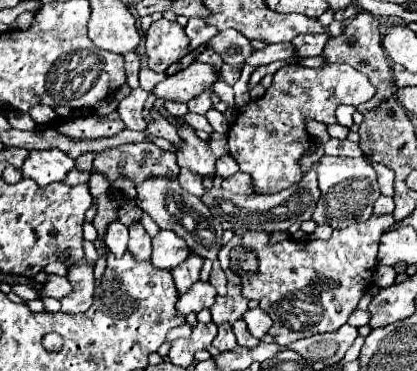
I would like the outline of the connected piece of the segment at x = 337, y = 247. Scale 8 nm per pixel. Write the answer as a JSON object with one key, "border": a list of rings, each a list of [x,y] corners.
{"border":[[[393,214],[387,216],[371,216],[367,222],[351,224],[343,230],[335,230],[329,240],[313,240],[313,242],[295,242],[285,240],[281,244],[269,244],[269,232],[245,232],[243,244],[251,246],[259,260],[259,272],[255,276],[247,278],[247,284],[243,284],[243,294],[249,298],[259,300],[259,308],[269,314],[273,320],[273,326],[269,328],[269,334],[275,338],[279,346],[289,346],[295,340],[309,338],[319,332],[331,332],[335,328],[341,328],[349,314],[357,308],[363,292],[371,286],[371,278],[377,266],[377,244],[379,238],[389,232],[395,226]]]}

